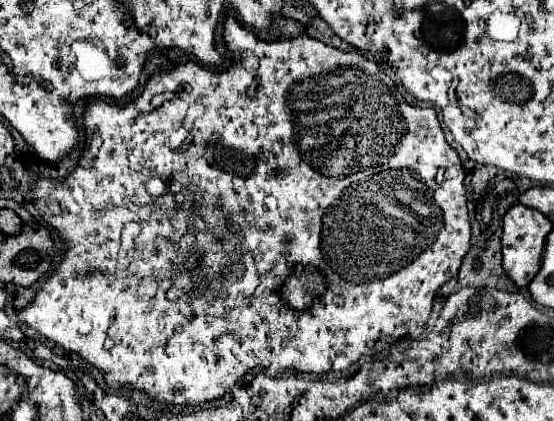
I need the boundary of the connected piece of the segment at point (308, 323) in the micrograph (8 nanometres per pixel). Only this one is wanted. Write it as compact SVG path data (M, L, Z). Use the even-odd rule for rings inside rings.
M227 16L227 17L226 17L226 19L225 19L225 20L226 20L226 21L225 21L225 31L223 31L223 35L225 35L225 45L227 45L227 49L229 49L229 51L231 51L231 53L233 53L233 59L239 59L239 55L241 55L241 53L243 53L243 51L253 51L253 53L255 53L255 55L257 55L257 57L259 57L259 69L257 69L257 71L245 71L245 69L243 69L243 65L241 65L241 63L233 63L233 65L231 65L231 67L229 67L229 69L225 69L225 71L221 71L221 73L219 73L219 71L217 71L217 73L215 73L215 71L211 71L211 69L199 69L199 65L197 65L197 63L193 63L193 61L185 61L185 63L183 63L183 61L181 61L181 63L179 63L179 65L177 65L177 67L175 67L175 69L173 69L173 71L171 71L171 73L153 73L153 77L151 77L151 79L149 79L149 83L147 83L147 85L145 85L145 91L143 91L143 93L141 93L141 95L139 95L139 97L137 97L137 99L135 99L135 101L133 101L133 103L129 103L129 105L125 105L125 107L119 107L119 105L118 105L118 104L115 104L115 103L110 103L110 102L106 102L106 101L103 101L103 100L97 100L97 101L92 101L92 102L90 102L90 103L89 103L89 104L88 104L88 103L87 103L87 105L86 105L86 109L85 109L85 110L84 110L84 127L86 127L86 129L87 129L87 132L88 132L88 135L91 135L91 137L90 137L90 141L91 141L91 142L90 142L90 144L89 144L89 146L88 146L88 148L91 148L91 147L92 147L92 148L93 148L93 147L94 147L94 148L100 148L100 149L99 149L99 150L91 150L91 152L90 152L90 153L87 153L87 154L86 154L86 156L84 156L84 155L83 155L83 156L82 156L82 158L81 158L81 159L80 159L80 162L79 162L79 163L78 163L78 165L77 165L77 166L81 166L81 167L77 167L77 169L75 169L75 171L73 171L73 173L71 173L71 177L67 177L67 179L65 179L65 181L63 181L63 183L55 183L55 197L57 197L57 201L59 201L59 205L61 205L61 209L63 209L63 213L61 213L61 215L59 215L59 219L57 219L57 225L55 225L55 227L59 227L59 231L63 231L63 237L65 237L65 241L67 241L67 245L69 245L69 249L73 249L73 251L69 251L69 257L67 257L67 263L65 263L65 267L63 267L63 271L61 271L61 269L57 269L57 273L55 273L55 275L53 275L53 277L51 277L51 279L49 279L49 281L47 281L47 283L45 283L45 285L43 285L43 287L41 287L41 289L39 289L39 293L37 293L37 297L35 297L35 299L33 299L33 300L32 300L32 301L31 301L31 302L30 302L30 303L29 303L29 304L28 304L28 305L27 305L27 307L25 307L25 309L21 309L21 311L19 311L19 319L21 319L21 321L25 321L25 323L27 323L27 325L29 325L29 327L33 327L33 329L35 329L35 331L39 331L39 333L43 333L43 335L45 335L45 337L49 337L49 339L51 339L51 341L55 341L55 343L57 343L57 345L61 345L61 347L63 347L63 349L67 349L67 351L75 351L75 353L79 353L79 355L81 355L81 357L83 357L83 359L84 359L84 360L86 360L86 361L89 361L89 363L91 363L91 365L95 365L95 367L97 367L97 369L99 369L99 370L100 370L100 371L101 371L101 372L103 372L103 373L104 373L104 376L105 376L105 381L106 381L106 384L107 384L107 385L108 385L108 387L109 387L109 388L111 388L111 389L114 389L114 390L121 390L121 389L122 389L122 388L124 388L124 389L141 389L141 391L147 391L147 393L149 393L149 395L151 395L151 397L155 397L155 399L157 399L157 401L165 401L165 403L181 403L181 405L197 405L197 403L205 403L205 401L213 401L213 399L217 399L217 397L221 397L221 395L225 395L225 393L227 393L227 391L229 391L229 387L231 387L231 385L235 385L235 383L237 383L237 379L241 379L241 377L243 377L243 375L245 375L245 373L247 373L247 371L249 371L249 369L253 369L253 367L273 367L273 369L277 369L277 371L285 371L285 369L297 369L297 371L303 371L303 373L304 373L304 374L324 374L324 373L327 373L327 371L340 371L340 372L341 372L341 371L343 371L343 370L346 370L346 369L347 369L347 367L349 367L349 365L353 365L353 363L355 363L355 361L358 361L358 360L359 360L359 357L361 357L361 355L369 355L369 356L374 356L374 355L375 355L375 354L377 354L377 353L380 353L380 352L381 352L381 351L383 351L383 349L384 349L384 347L385 347L385 346L386 346L386 345L388 345L388 344L393 344L393 343L394 343L394 341L397 341L397 340L399 340L399 339L403 339L403 338L404 338L404 337L405 337L405 336L406 336L406 335L411 335L411 337L417 337L417 335L419 335L419 333L421 333L421 331L424 331L424 330L425 330L425 323L427 323L427 322L428 322L428 321L429 321L429 318L430 318L430 314L431 314L431 311L432 311L432 304L433 304L433 295L435 295L435 293L437 293L437 289L439 289L439 285L441 285L441 283L443 283L443 281L447 281L447 279L451 279L451 277L455 277L455 275L457 275L457 271L459 271L459 265L461 265L461 261L463 261L463 257L465 257L465 253L467 253L467 251L469 251L469 247L471 247L471 225L469 225L469 217L467 217L467 195L465 195L465 187L463 187L463 179L465 179L465 169L463 169L463 165L461 165L461 159L459 159L459 155L457 155L457 153L455 153L455 151L453 151L453 149L451 149L451 147L449 147L449 143L447 143L447 141L445 141L445 135L443 135L443 129L441 129L441 125L439 125L439 121L437 121L437 111L435 111L435 109L433 109L433 107L425 107L425 109L423 109L423 107L413 107L413 105L409 105L409 103L407 103L407 101L405 101L405 99L403 99L403 97L399 97L399 99L397 99L397 93L401 93L401 91L399 91L399 89L397 89L397 87L395 87L395 83L393 83L393 81L391 81L391 79L389 79L389 77L387 77L387 75L385 75L385 73L383 73L383 71L381 71L381 69L379 69L379 67L377 67L377 63L373 63L373 61L369 61L369 59L365 59L365 57L361 57L361 55L359 55L359 53L357 53L357 51L341 51L341 49L335 49L335 47L329 47L329 45L325 45L325 43L321 43L321 41L317 41L317 39L311 39L311 37L307 37L307 35L301 35L301 37L295 37L295 39L281 39L281 41L271 41L271 43L269 43L269 41L261 41L261 39L257 39L257 37L255 37L255 35L253 35L253 33L251 33L251 31L247 31L247 29L245 29L245 27L241 27L241 25L239 25L239 21L238 21L238 20L237 20L237 19L233 19L233 16ZM257 79L259 79L259 87L257 87L257 91L255 91L255 93L253 93L253 91L251 91L251 85L253 85L253 81L257 81ZM155 95L157 95L157 97L163 97L163 103L161 103L161 105L159 105L159 107L151 107L151 99L153 99L153 97L155 97ZM439 167L443 167L443 169L445 169L445 181L443 181L443 183L441 183L441 185L437 185L437 183L435 183L435 175L437 175L437 171L439 171ZM153 177L161 177L161 179L163 179L163 183L165 183L165 187L167 187L167 191L165 191L165 195L163 195L163 197L151 197L151 195L147 195L147 181L149 181L149 179L153 179ZM237 211L241 211L241 213L243 213L243 217L245 217L245 225L243 225L243 229L241 229L241 233L243 233L243 245L241 245L241 251L239 251L239 225L235 225L235 223L233 223L233 221L217 221L217 217L223 217L223 219L227 219L227 217L229 217L229 215L235 215L235 213L237 213ZM129 221L135 221L135 223L139 223L139 227L141 227L141 231L139 231L139 235L137 235L137 237L135 237L135 241L137 241L137 247L135 247L135 249L133 249L133 251L137 251L137 253L133 253L133 255L131 255L131 257L129 257L129 263L127 263L127 271L131 271L131 275L129 275L129 277L119 277L119 275L117 275L117 269L119 269L119 249L121 249L121 229L123 229L123 225L125 225L125 223L129 223ZM249 263L251 263L251 265L253 265L253 267L255 267L255 273L257 273L257 279L259 279L259 283L257 283L257 287L255 287L255 289L253 289L253 293L249 293L249 295L247 295L247 291L237 291L237 285L241 285L241 283L243 283L243 279L245 279L245 277L247 277L247 275L249 275ZM299 263L301 263L301 265L309 265L309 263L313 263L313 265L315 265L315 267L319 267L319 269L321 269L321 271L323 271L323 273L325 273L325 277L327 277L327 291L325 291L325 295L321 295L321 297L317 297L317 299L315 299L315 303L312 303L312 309L307 309L307 310L305 310L305 311L291 311L291 309L289 309L289 307L285 307L285 305L283 305L283 301L281 301L281 299L279 299L279 291L277 291L277 289L279 289L279 287L281 287L281 283L283 283L283 279L285 279L285 277L287 277L287 275L289 275L289 273L291 273L291 271L293 271L293 269L295 269L295 265L299 265ZM147 275L151 275L151 277L155 277L155 279L157 279L157 283L159 283L159 287L157 287L157 291L155 291L155 295L153 295L153 299L149 299L149 301L147 301L147 299L137 299L137 295L135 295L135 291L137 291L137 285L139 285L139 281L141 281L141 279L143 279L143 277L147 277ZM403 305L411 305L411 315L409 315L409 317L407 317L407 309L403 309ZM317 339L325 339L325 341L323 341L323 343L321 343L321 345L319 345L319 347L321 347L321 349L317 349ZM379 339L385 339L385 341L383 341L383 343L381 343L381 351L379 351L379 343L377 343L377 341L379 341Z

